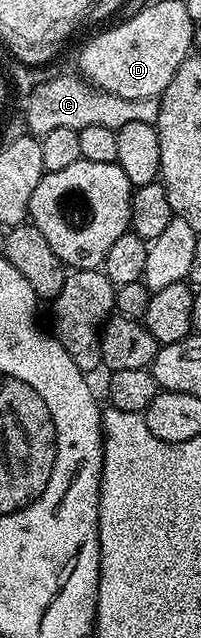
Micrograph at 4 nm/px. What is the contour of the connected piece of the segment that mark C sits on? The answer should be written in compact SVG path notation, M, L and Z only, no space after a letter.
M72 74L47 78L32 88L27 98L27 107L23 110L23 118L32 135L41 136L45 132L53 132L53 128L73 128L79 131L81 128L89 128L89 124L101 124L116 131L133 120L141 120L141 124L154 124L157 120L158 98L113 96L104 90L96 90L90 82Z

